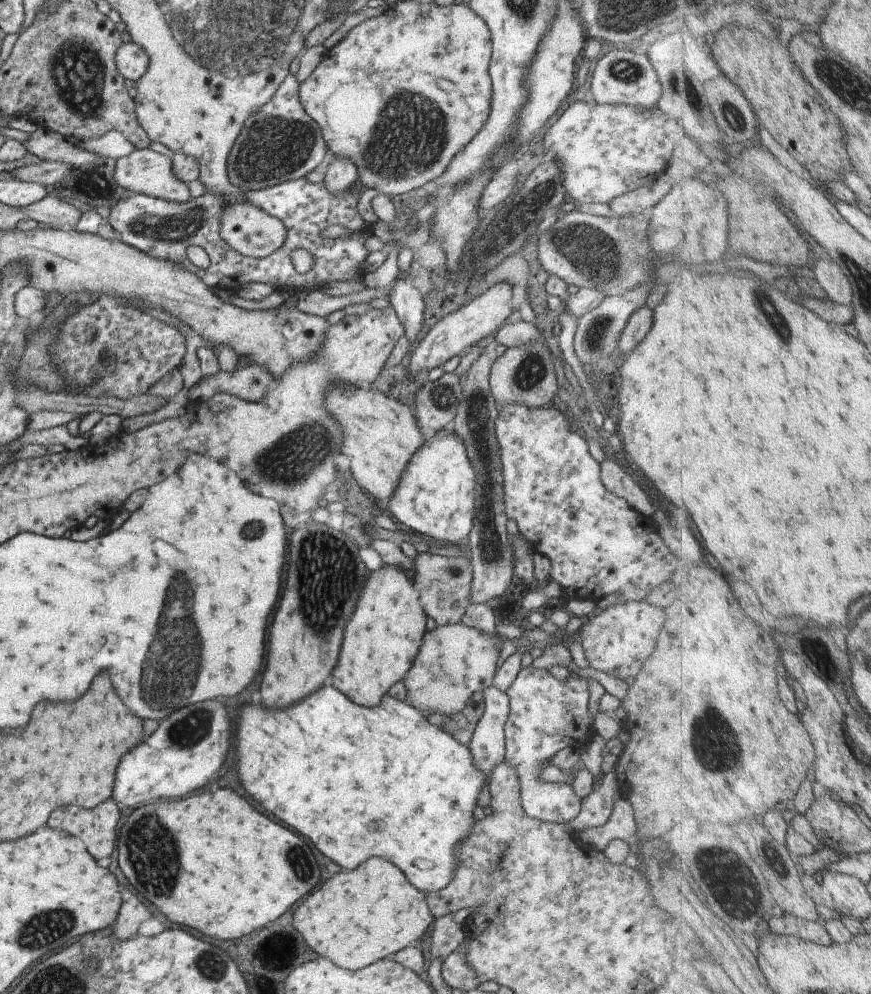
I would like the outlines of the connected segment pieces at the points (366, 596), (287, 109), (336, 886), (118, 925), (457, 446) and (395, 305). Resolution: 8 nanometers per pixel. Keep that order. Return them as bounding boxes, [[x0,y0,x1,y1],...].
[[331,564,425,706],[226,74,327,193],[291,858,433,971],[113,892,149,938],[382,427,476,544],[385,270,424,343]]

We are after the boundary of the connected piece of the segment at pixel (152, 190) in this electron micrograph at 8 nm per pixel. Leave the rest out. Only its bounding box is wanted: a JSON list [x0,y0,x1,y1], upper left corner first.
[114,149,190,203]

